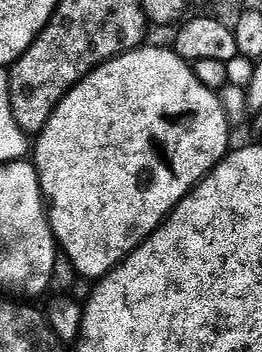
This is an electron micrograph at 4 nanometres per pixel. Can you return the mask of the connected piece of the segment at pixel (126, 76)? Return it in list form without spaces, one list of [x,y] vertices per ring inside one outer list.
[[[141,46],[133,52],[124,52],[121,56],[108,60],[102,66],[93,70],[85,80],[80,80],[68,91],[66,98],[54,110],[50,122],[34,140],[34,163],[36,173],[40,179],[40,189],[44,191],[47,201],[48,220],[52,223],[52,233],[56,236],[59,251],[74,266],[77,277],[84,276],[89,282],[100,280],[107,272],[118,267],[132,251],[140,245],[143,240],[151,238],[156,229],[167,220],[169,214],[184,201],[185,196],[208,175],[214,171],[216,165],[228,155],[228,131],[230,125],[226,114],[222,110],[222,102],[219,95],[202,86],[194,74],[191,64],[176,53],[171,47],[148,48]]]

